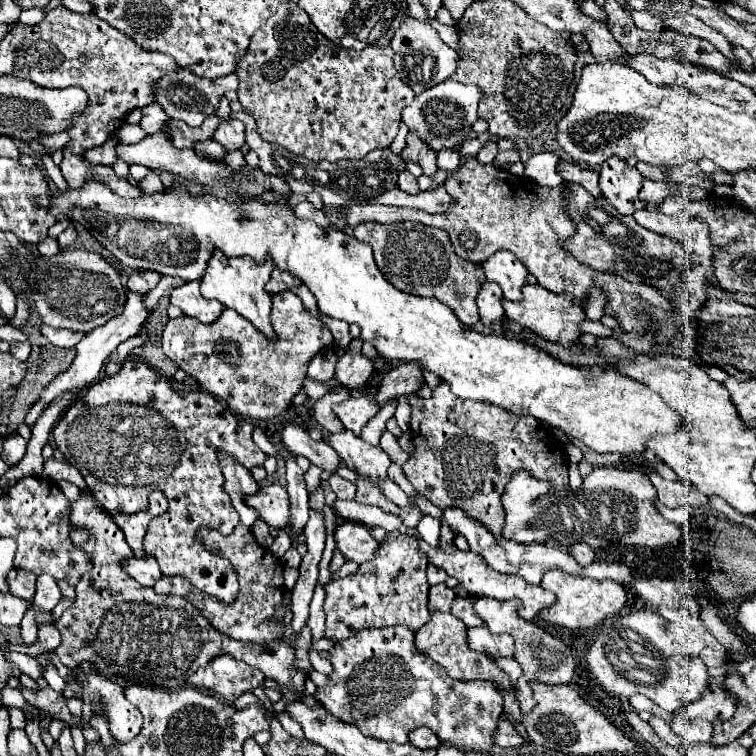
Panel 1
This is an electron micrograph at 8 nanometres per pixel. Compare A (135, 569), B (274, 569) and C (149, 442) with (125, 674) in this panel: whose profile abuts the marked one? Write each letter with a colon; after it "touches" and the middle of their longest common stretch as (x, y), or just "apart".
A: touches (130, 575)
B: touches (245, 641)
C: touches (100, 504)

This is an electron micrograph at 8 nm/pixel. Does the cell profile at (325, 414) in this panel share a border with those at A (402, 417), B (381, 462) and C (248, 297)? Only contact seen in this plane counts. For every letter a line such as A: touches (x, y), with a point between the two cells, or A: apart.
A: apart
B: touches (335, 432)
C: apart

